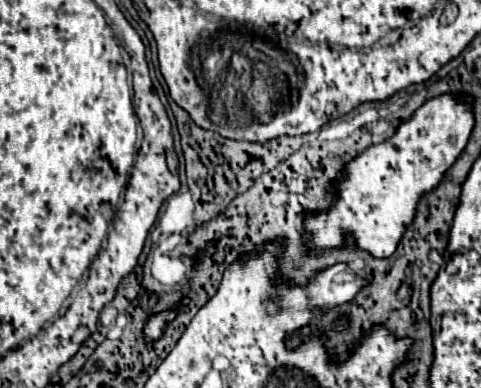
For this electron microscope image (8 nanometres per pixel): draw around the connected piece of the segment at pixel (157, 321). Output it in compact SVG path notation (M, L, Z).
M164 311L160 315L152 315L144 327L144 335L146 335L146 341L156 341L160 335L162 335L162 329L168 321L172 321L176 317L176 311Z

